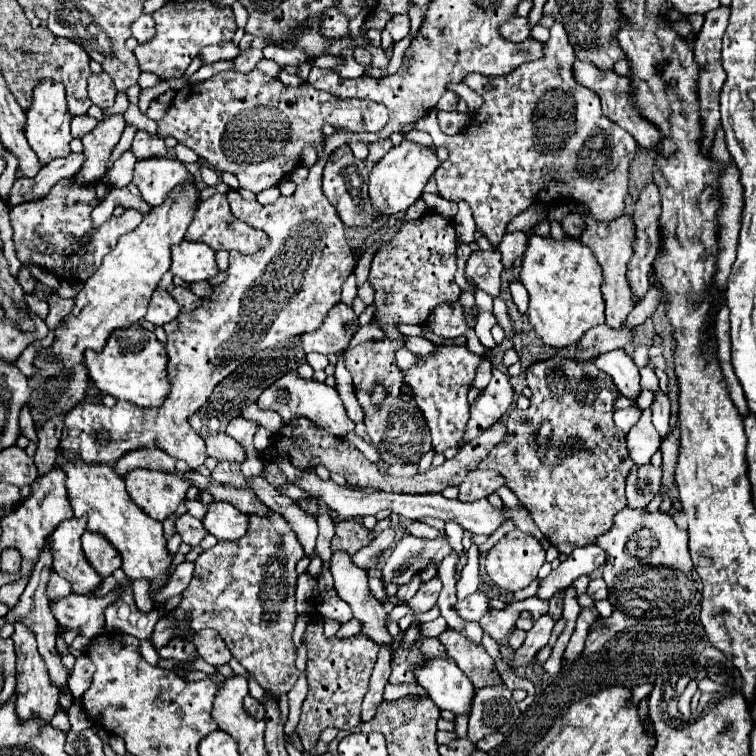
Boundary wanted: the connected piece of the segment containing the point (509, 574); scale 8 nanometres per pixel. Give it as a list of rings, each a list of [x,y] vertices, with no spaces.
[[[520,529],[510,531],[504,539],[500,539],[486,555],[486,573],[490,575],[490,579],[506,589],[506,591],[518,591],[530,585],[530,581],[536,579],[538,569],[546,563],[546,551],[540,545],[540,541],[528,533],[520,533]]]

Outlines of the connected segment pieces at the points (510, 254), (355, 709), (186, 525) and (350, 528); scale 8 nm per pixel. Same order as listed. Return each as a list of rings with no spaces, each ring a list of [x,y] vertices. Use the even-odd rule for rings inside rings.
[[[514,231],[514,233],[506,233],[502,243],[498,245],[500,253],[502,253],[502,265],[504,269],[512,269],[514,261],[526,251],[528,245],[528,235],[524,231]]]
[[[314,615],[312,621],[306,625],[302,643],[308,649],[308,663],[306,663],[306,677],[308,677],[308,697],[302,705],[300,723],[296,727],[296,737],[300,737],[300,743],[304,751],[314,753],[316,741],[322,729],[326,727],[338,727],[338,729],[352,729],[360,723],[360,705],[368,691],[368,681],[372,667],[376,663],[378,645],[374,641],[368,641],[368,637],[326,637],[322,617]]]
[[[180,515],[176,521],[174,521],[174,527],[176,527],[176,531],[178,531],[178,535],[182,537],[182,541],[184,543],[188,543],[188,545],[198,545],[204,537],[206,537],[206,529],[204,529],[204,525],[202,525],[202,521],[200,519],[196,519],[196,517],[192,517],[192,515]]]
[[[344,519],[336,523],[336,535],[332,539],[332,551],[348,551],[354,555],[360,547],[372,541],[372,533],[358,521]]]

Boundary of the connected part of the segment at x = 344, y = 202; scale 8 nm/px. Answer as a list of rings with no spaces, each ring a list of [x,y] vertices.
[[[380,139],[370,145],[370,155],[366,159],[356,159],[348,145],[342,145],[340,149],[336,149],[336,153],[332,153],[328,157],[326,167],[324,167],[322,189],[324,189],[324,195],[328,197],[328,201],[336,207],[344,225],[362,227],[362,225],[370,225],[370,221],[376,217],[376,211],[372,209],[372,205],[368,201],[368,173],[370,173],[372,165],[378,163],[390,149],[392,149],[392,141]]]

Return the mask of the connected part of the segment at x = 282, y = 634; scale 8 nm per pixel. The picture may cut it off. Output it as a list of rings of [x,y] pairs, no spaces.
[[[272,513],[268,517],[248,515],[248,531],[238,541],[218,541],[214,547],[204,551],[194,561],[194,577],[188,589],[182,593],[182,601],[176,609],[172,609],[166,617],[160,617],[152,635],[152,643],[156,649],[168,645],[176,625],[190,627],[190,629],[216,629],[232,655],[254,675],[254,679],[268,691],[272,697],[280,697],[290,691],[298,679],[296,661],[296,647],[292,643],[292,629],[296,623],[296,563],[304,557],[300,549],[300,541],[296,541],[296,533],[280,513]]]

